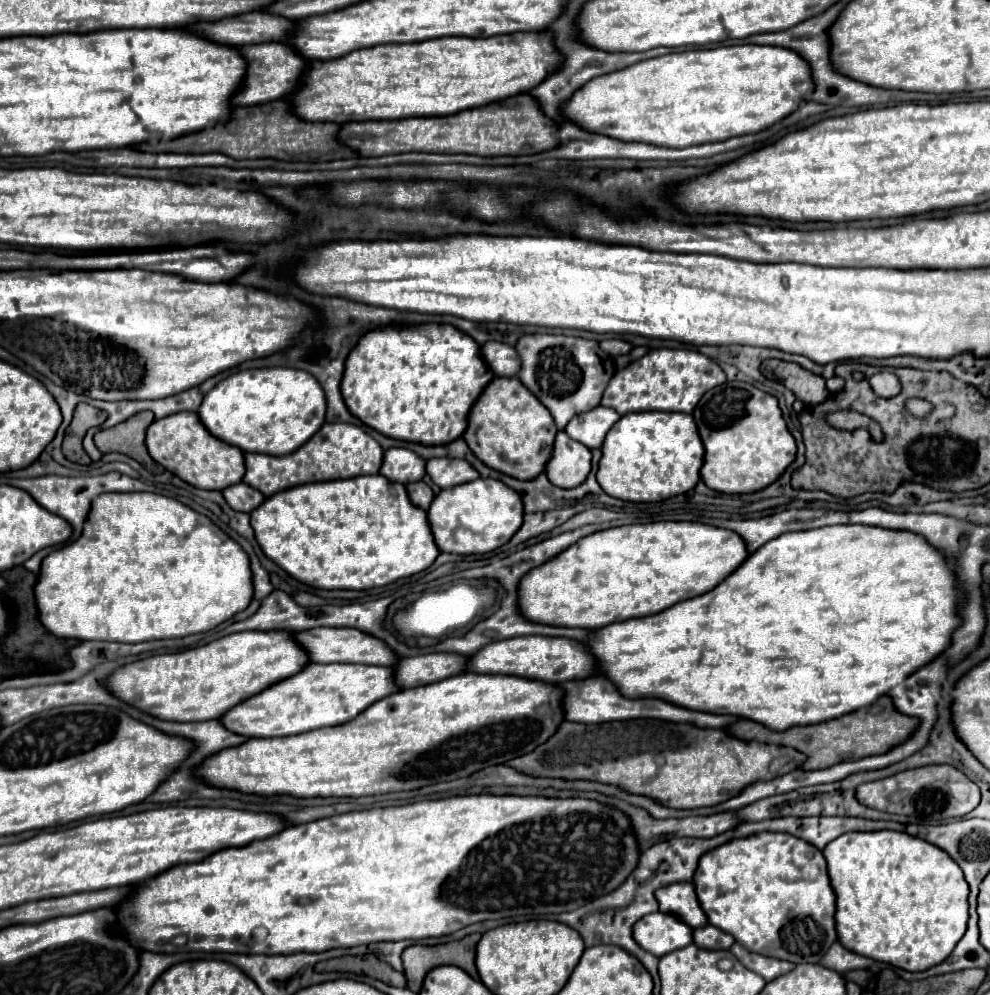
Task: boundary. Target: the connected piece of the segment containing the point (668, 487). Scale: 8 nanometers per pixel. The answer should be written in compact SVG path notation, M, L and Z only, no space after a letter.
M634 412L624 414L606 434L596 480L602 490L628 502L660 502L684 494L700 480L704 446L690 414Z

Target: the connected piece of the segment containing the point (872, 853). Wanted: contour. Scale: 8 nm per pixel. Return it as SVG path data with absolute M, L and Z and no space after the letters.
M878 830L878 832L850 832L832 840L824 848L828 874L836 892L836 932L838 942L860 956L888 962L896 968L922 972L938 962L944 962L958 940L966 932L968 922L968 882L958 864L938 846L916 836Z

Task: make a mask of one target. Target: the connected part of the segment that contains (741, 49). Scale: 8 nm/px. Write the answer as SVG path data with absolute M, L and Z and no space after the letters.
M744 44L744 46L720 46L720 48L708 48L708 50L686 50L686 52L678 52L678 54L666 54L666 56L658 56L658 58L650 58L644 62L638 62L622 72L614 72L610 76L600 76L598 80L590 80L590 84L578 92L574 92L574 100L570 100L570 104L566 104L564 114L574 120L576 124L580 124L582 128L590 130L590 132L598 132L598 134L606 134L618 140L626 140L626 142L646 142L646 144L656 144L656 146L670 146L670 148L686 148L686 146L694 146L694 144L706 144L706 142L722 142L734 136L744 136L744 134L756 134L762 132L770 126L774 126L776 122L784 120L786 116L794 114L800 106L804 106L810 96L814 94L814 80L812 80L812 68L810 64L798 56L798 52L790 50L790 48L780 48L780 46L758 46L758 44Z

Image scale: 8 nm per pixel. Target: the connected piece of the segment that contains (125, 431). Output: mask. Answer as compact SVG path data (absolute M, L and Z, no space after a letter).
M148 410L138 412L132 418L116 424L114 428L106 428L106 430L96 432L94 442L102 454L122 452L122 454L138 460L142 466L148 466L148 470L152 474L158 474L158 472L162 472L162 468L148 456L148 450L144 444L146 430L152 422L154 422L152 412L148 412Z

